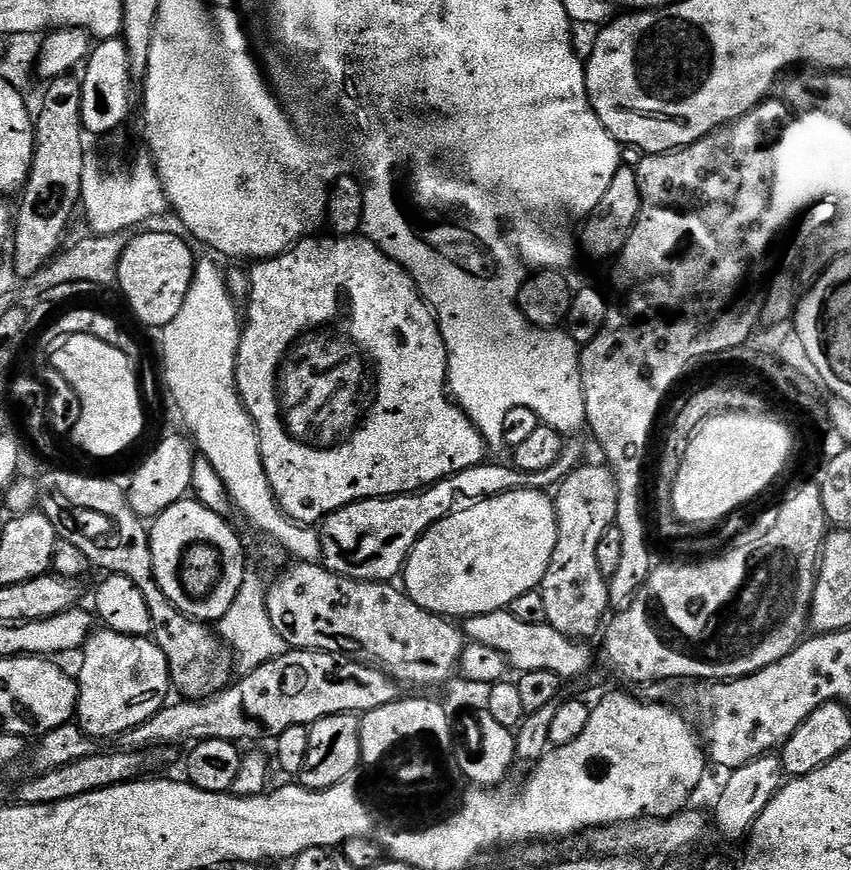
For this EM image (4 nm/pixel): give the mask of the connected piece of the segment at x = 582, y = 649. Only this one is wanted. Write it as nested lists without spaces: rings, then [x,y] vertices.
[[[510,610],[467,617],[463,621],[462,632],[471,643],[496,650],[498,654],[504,656],[515,671],[517,668],[517,673],[520,674],[544,670],[559,676],[561,681],[568,682],[575,676],[586,675],[588,667],[592,664],[592,652],[588,649],[587,643],[558,634],[558,630],[554,630],[554,626],[548,623],[529,626],[527,622],[514,618]]]

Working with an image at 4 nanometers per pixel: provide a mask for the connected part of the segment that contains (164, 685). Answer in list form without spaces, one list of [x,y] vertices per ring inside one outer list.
[[[96,630],[84,644],[83,656],[84,661],[80,664],[80,676],[78,672],[80,697],[76,703],[75,719],[87,736],[100,742],[103,742],[107,736],[109,738],[120,736],[123,732],[129,732],[134,726],[146,722],[154,714],[158,714],[160,709],[169,703],[168,692],[170,693],[170,689],[173,687],[171,670],[168,669],[166,655],[152,638]]]

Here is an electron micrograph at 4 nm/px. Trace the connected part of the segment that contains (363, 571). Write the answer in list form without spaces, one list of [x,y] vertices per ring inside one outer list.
[[[565,450],[550,466],[550,470],[544,470],[538,474],[527,474],[513,470],[511,467],[503,468],[500,464],[485,462],[476,465],[475,468],[448,476],[445,480],[439,480],[437,484],[424,489],[423,492],[414,492],[410,496],[386,496],[383,500],[356,500],[353,504],[339,508],[337,512],[329,512],[324,517],[318,528],[318,560],[328,572],[350,578],[351,580],[378,580],[392,582],[403,573],[404,563],[412,552],[412,547],[429,532],[439,520],[445,520],[453,512],[470,510],[470,506],[478,506],[478,502],[486,502],[495,496],[501,496],[507,492],[515,492],[517,489],[552,490],[567,478],[578,467],[578,460],[572,450]]]

